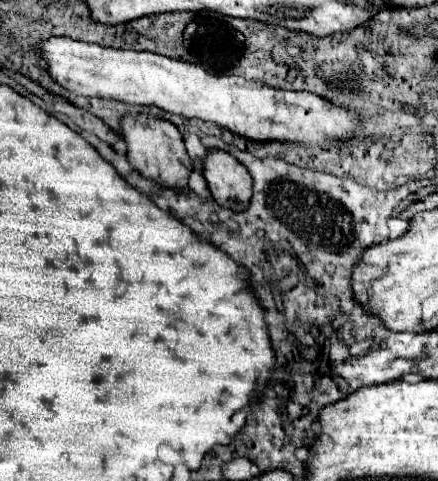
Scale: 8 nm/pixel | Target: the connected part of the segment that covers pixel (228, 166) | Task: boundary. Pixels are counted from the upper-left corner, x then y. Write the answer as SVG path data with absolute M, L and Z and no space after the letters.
M210 148L204 158L204 178L214 200L230 208L246 208L250 202L252 180L246 168L226 150Z

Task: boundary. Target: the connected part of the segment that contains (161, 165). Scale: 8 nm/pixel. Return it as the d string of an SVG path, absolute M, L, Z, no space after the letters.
M134 114L134 116L122 116L120 120L122 128L122 140L126 142L126 156L128 162L146 178L156 180L158 184L166 184L176 190L188 188L188 176L192 172L192 160L184 148L182 134L178 128L162 120L158 116L144 116L144 114Z

